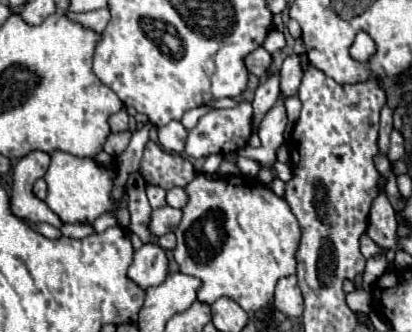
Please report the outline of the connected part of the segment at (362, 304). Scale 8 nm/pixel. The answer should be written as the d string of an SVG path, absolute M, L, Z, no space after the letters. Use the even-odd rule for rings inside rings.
M353 291L345 295L347 305L353 311L361 311L361 313L369 313L371 311L371 295L367 291Z

